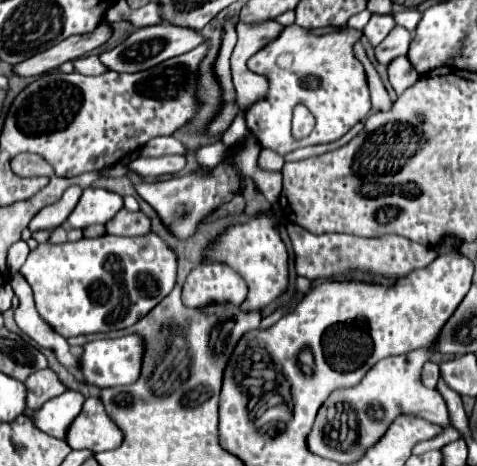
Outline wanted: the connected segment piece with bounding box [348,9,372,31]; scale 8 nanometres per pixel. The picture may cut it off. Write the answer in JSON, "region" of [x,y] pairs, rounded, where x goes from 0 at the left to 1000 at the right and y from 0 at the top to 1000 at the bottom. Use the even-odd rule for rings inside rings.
{"region":[[[763,19],[763,24],[755,24],[751,32],[738,32],[734,41],[730,41],[730,58],[742,58],[742,62],[763,62],[763,54],[776,45],[776,36],[780,36],[780,28],[771,24],[771,19]]]}

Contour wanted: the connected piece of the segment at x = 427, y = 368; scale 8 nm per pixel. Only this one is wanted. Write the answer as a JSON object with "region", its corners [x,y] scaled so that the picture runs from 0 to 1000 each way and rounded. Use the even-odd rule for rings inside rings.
{"region":[[[895,777],[885,794],[885,822],[899,833],[914,833],[922,807],[920,783]]]}

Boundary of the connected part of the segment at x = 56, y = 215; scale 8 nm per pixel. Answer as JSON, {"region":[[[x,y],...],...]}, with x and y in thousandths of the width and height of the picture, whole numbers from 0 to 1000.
{"region":[[[159,397],[143,401],[143,406],[134,410],[134,418],[130,418],[126,431],[109,436],[109,440],[101,440],[101,444],[92,444],[92,448],[84,448],[84,453],[71,461],[71,470],[63,474],[59,491],[63,491],[63,496],[80,496],[80,491],[105,491],[105,496],[109,496],[109,491],[117,491],[122,483],[130,483],[130,479],[143,470],[143,461],[147,461],[151,448],[159,444],[168,418],[172,418],[172,401],[159,401]]]}

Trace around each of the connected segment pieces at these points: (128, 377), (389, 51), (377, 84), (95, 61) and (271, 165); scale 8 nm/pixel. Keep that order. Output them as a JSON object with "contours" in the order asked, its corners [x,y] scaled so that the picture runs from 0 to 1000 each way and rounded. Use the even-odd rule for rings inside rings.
{"contours":[[[[268,719],[268,723],[252,723],[252,727],[189,732],[176,740],[176,758],[168,766],[168,796],[172,796],[176,818],[184,826],[201,826],[210,835],[273,826],[294,805],[298,758],[302,758],[302,736],[294,736],[289,719]]],[[[826,58],[813,71],[813,79],[788,101],[788,131],[801,139],[813,139],[826,122],[851,118],[855,97],[860,97],[855,75],[860,75],[860,67],[851,67],[847,58]]],[[[755,88],[746,92],[742,114],[746,114],[746,127],[755,127],[759,139],[763,139],[763,148],[767,148],[767,165],[771,165],[771,182],[776,182],[771,191],[776,191],[780,234],[788,234],[788,238],[813,238],[818,225],[822,225],[822,221],[818,221],[818,208],[813,208],[813,200],[809,200],[809,191],[805,191],[805,182],[801,182],[801,174],[797,174],[792,152],[788,152],[784,139],[771,131],[771,122],[767,122],[763,101],[759,101]]],[[[176,118],[155,131],[155,148],[172,161],[214,161],[222,144],[210,135],[205,118]]],[[[549,320],[541,333],[541,358],[562,367],[587,367],[595,354],[595,337],[568,320]]]]}

